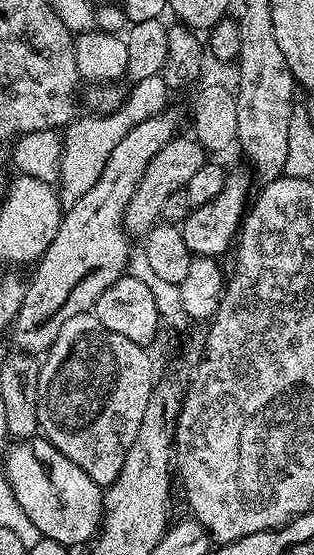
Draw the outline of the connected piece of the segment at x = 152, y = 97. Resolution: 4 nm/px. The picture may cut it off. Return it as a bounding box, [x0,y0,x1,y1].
[57,74,169,197]

